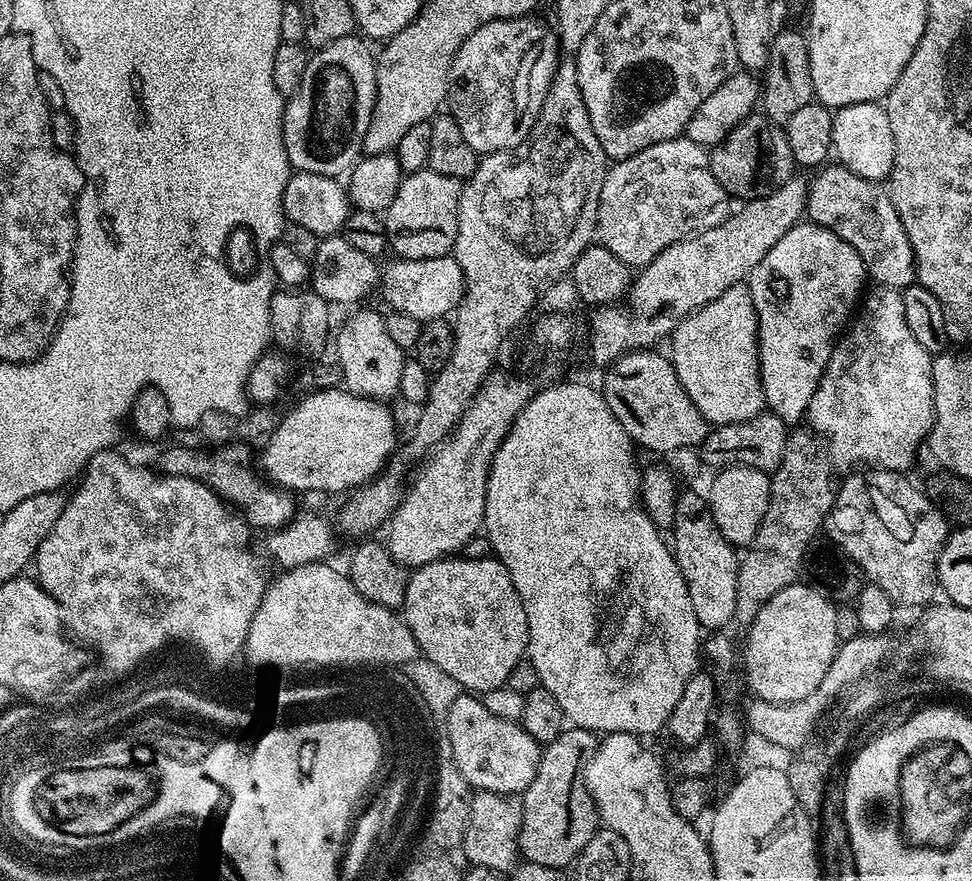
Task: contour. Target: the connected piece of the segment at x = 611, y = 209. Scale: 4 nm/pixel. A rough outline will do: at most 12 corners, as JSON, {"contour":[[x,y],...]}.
{"contour":[[705,145],[615,161],[595,235],[639,270],[726,200]]}

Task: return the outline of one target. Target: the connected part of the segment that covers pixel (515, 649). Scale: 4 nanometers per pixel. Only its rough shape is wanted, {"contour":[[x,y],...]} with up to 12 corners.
{"contour":[[495,558],[409,575],[416,646],[461,689],[507,685],[526,610]]}

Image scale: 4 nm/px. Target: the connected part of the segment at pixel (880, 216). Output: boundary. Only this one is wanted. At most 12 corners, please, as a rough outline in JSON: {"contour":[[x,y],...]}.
{"contour":[[839,162],[811,177],[806,216],[850,242],[877,285],[916,280],[877,181]]}

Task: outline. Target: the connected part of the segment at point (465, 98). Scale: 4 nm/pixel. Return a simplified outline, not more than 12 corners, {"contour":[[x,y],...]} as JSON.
{"contour":[[532,14],[478,25],[446,104],[477,154],[515,150],[562,56]]}

